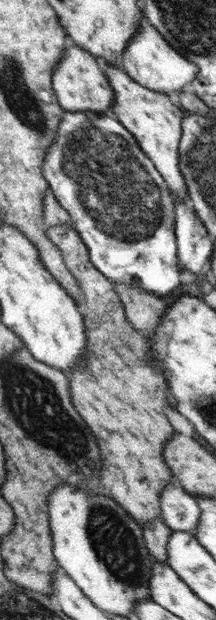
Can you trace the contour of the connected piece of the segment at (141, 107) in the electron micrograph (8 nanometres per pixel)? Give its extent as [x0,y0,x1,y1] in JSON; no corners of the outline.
[102,64,188,199]

